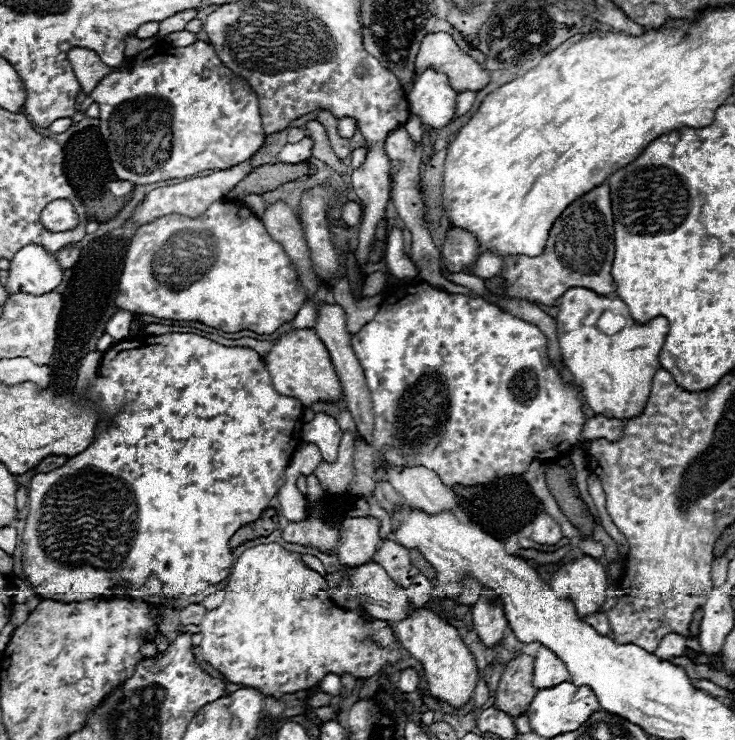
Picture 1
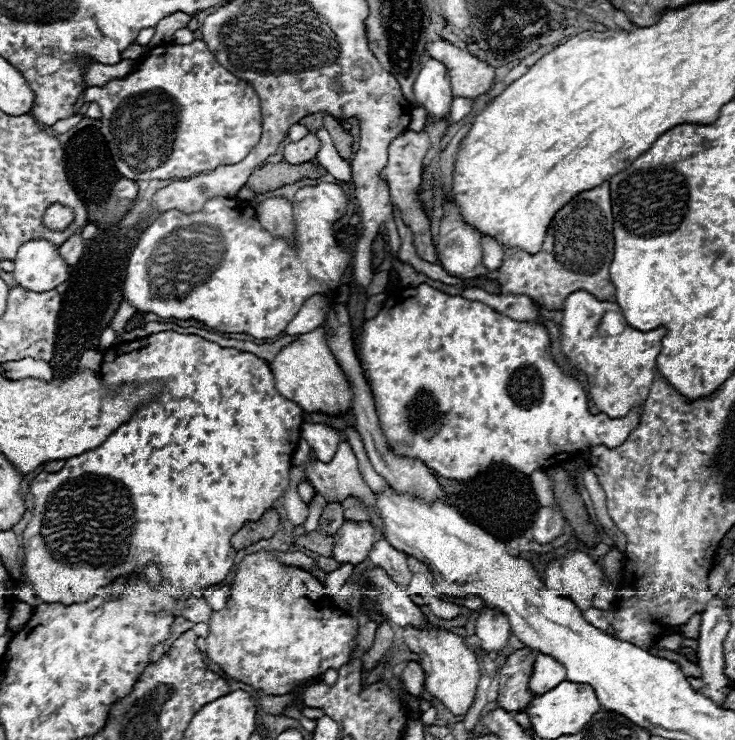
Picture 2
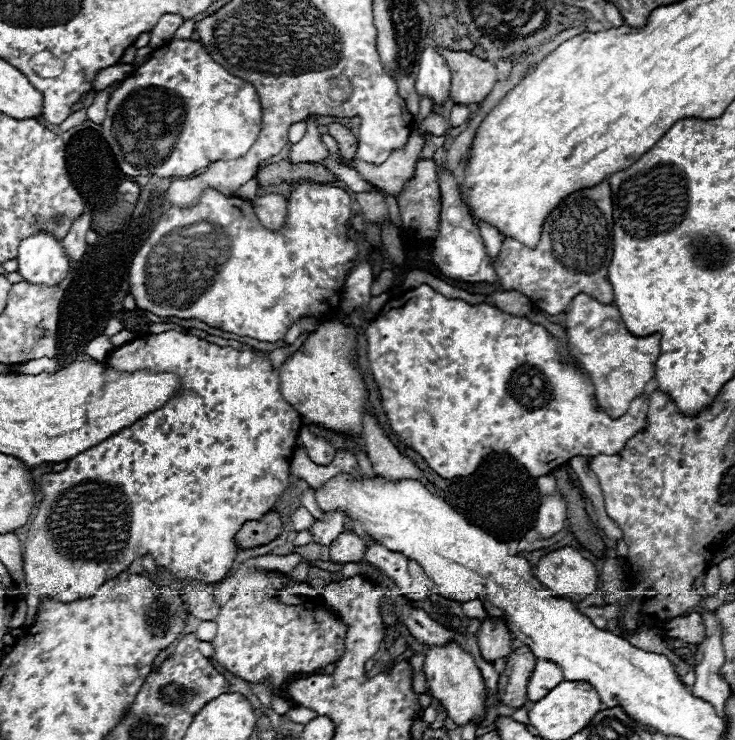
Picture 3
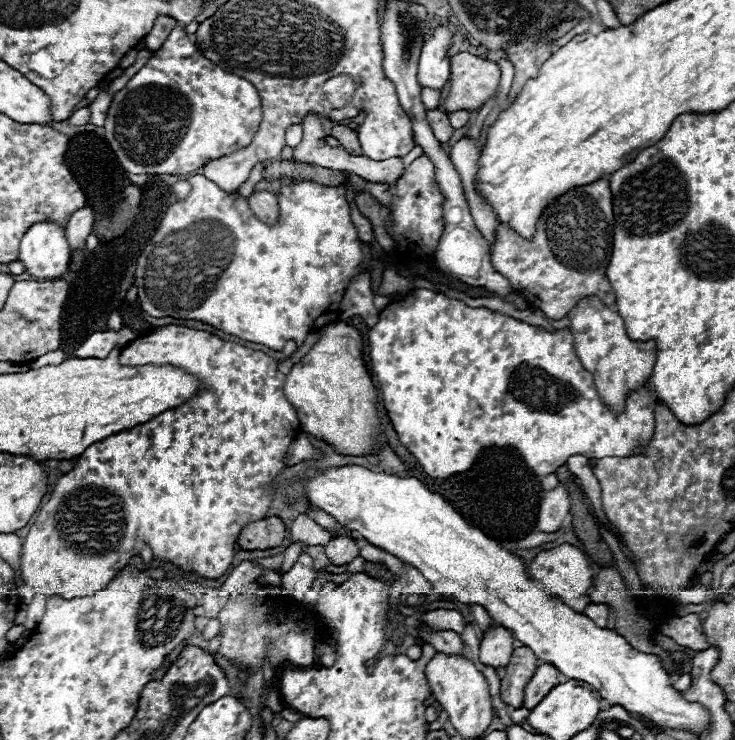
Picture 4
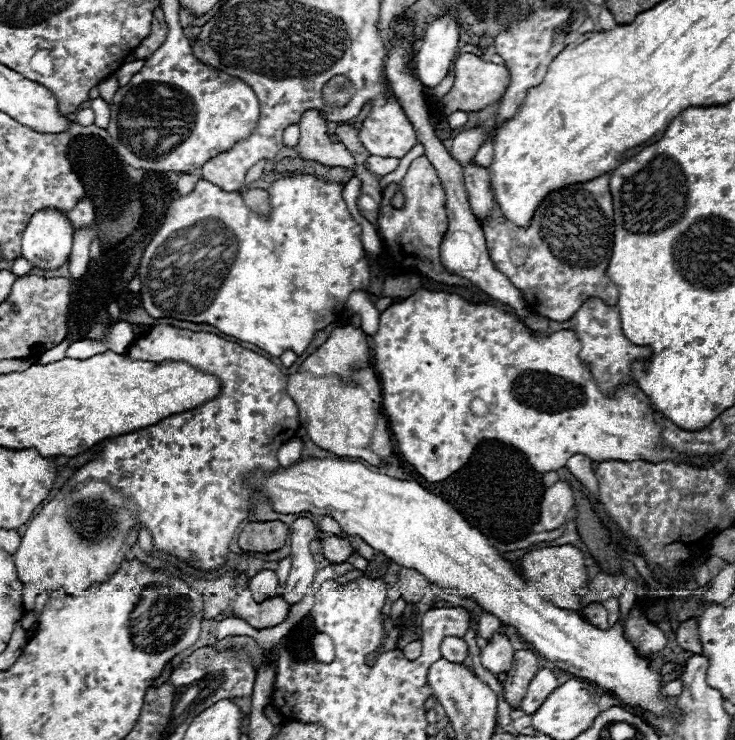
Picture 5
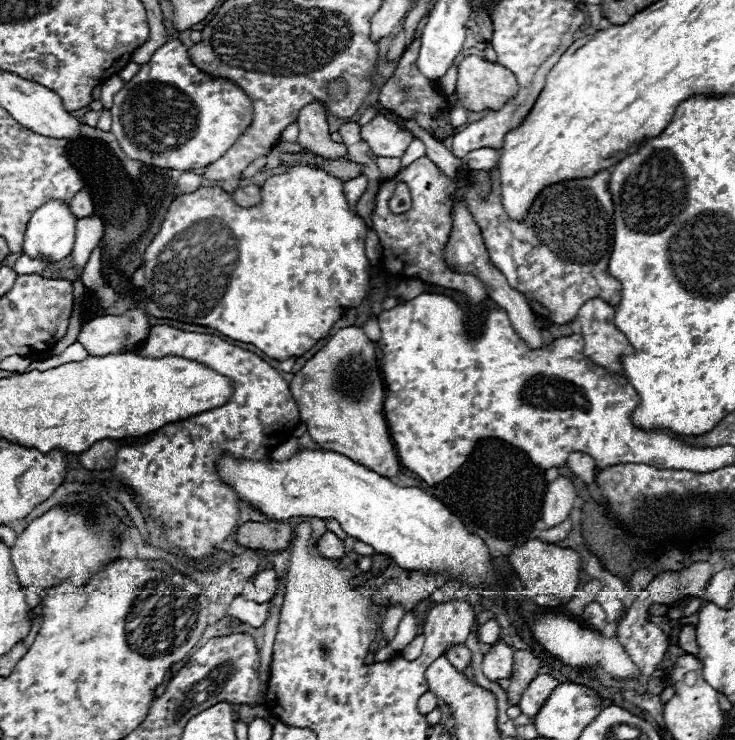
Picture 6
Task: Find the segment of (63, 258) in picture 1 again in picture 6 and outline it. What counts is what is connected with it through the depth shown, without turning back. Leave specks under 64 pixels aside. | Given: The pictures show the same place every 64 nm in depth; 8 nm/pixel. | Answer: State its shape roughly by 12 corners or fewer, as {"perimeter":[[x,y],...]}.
{"perimeter":[[86,190],[74,196],[70,208],[76,218],[94,214],[92,198]]}

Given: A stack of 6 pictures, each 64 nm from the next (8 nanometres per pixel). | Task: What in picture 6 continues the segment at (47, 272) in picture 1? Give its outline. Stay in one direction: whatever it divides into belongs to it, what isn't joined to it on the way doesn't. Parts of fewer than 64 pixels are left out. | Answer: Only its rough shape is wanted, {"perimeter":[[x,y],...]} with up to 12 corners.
{"perimeter":[[40,206],[24,232],[22,252],[60,262],[74,246],[70,206]]}

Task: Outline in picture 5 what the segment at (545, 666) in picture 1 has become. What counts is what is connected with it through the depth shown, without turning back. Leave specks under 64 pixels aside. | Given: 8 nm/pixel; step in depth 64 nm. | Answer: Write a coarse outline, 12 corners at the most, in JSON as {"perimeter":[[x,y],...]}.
{"perimeter":[[540,668],[520,702],[526,714],[536,712],[556,686],[554,670]]}

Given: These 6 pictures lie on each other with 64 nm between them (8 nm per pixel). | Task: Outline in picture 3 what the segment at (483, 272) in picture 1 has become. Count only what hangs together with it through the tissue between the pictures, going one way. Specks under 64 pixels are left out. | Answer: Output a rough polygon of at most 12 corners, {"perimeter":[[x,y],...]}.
{"perimeter":[[478,222],[488,258],[494,262],[502,248],[502,236],[486,222]]}

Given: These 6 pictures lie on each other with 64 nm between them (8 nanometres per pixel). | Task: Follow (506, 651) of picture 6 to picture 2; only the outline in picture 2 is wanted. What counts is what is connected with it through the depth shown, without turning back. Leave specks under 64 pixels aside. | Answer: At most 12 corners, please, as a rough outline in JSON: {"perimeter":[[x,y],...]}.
{"perimeter":[[478,610],[476,636],[482,650],[500,652],[510,636],[506,616]]}

